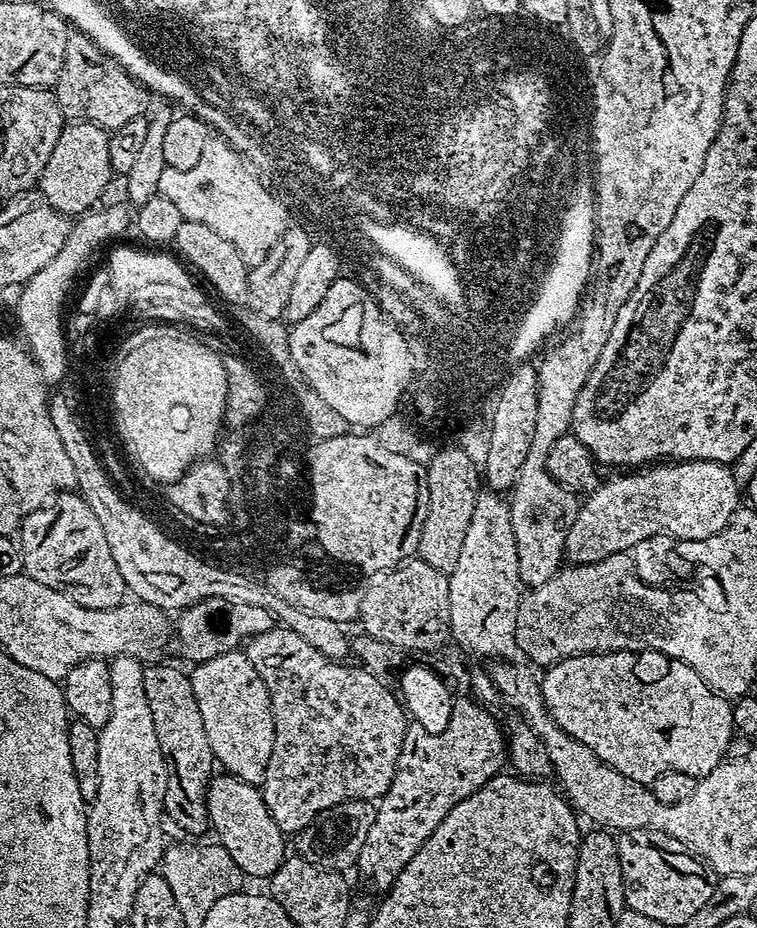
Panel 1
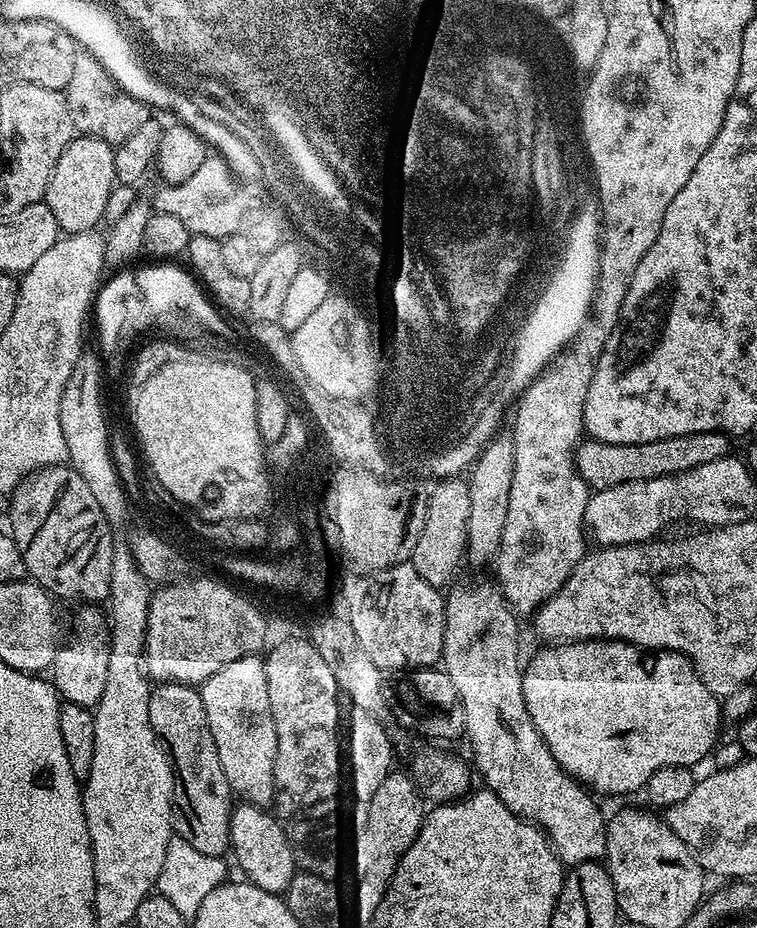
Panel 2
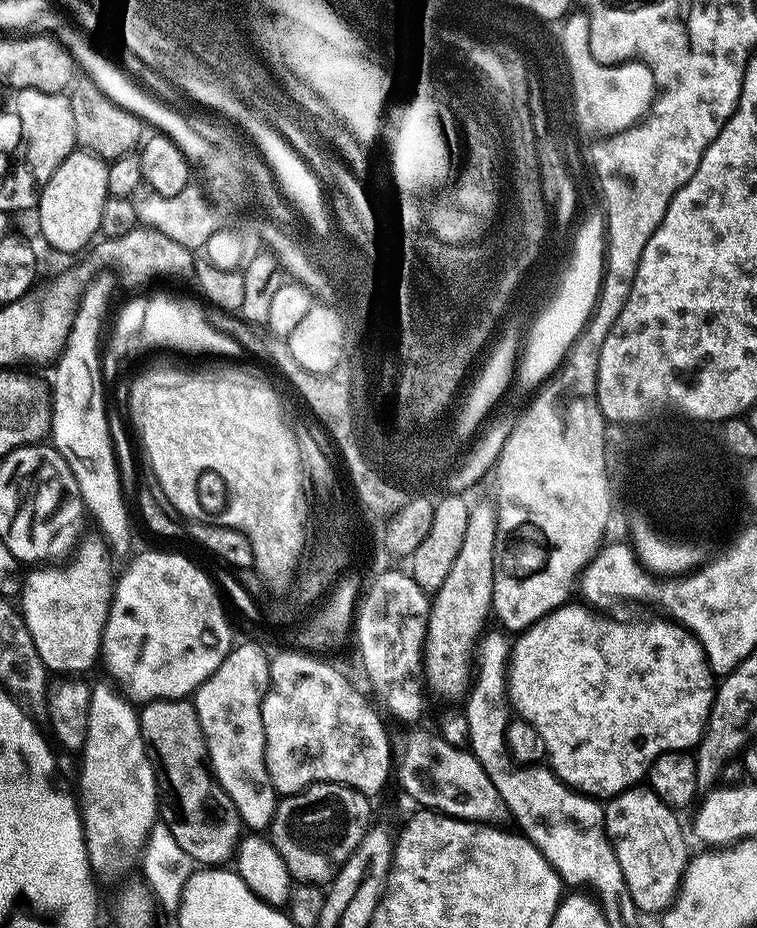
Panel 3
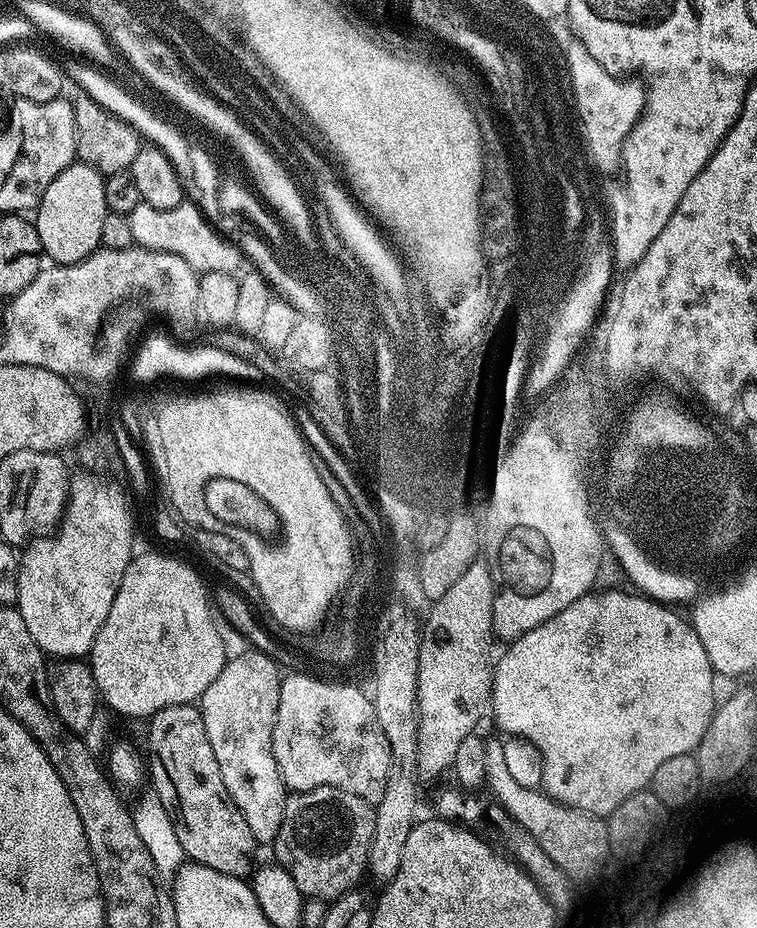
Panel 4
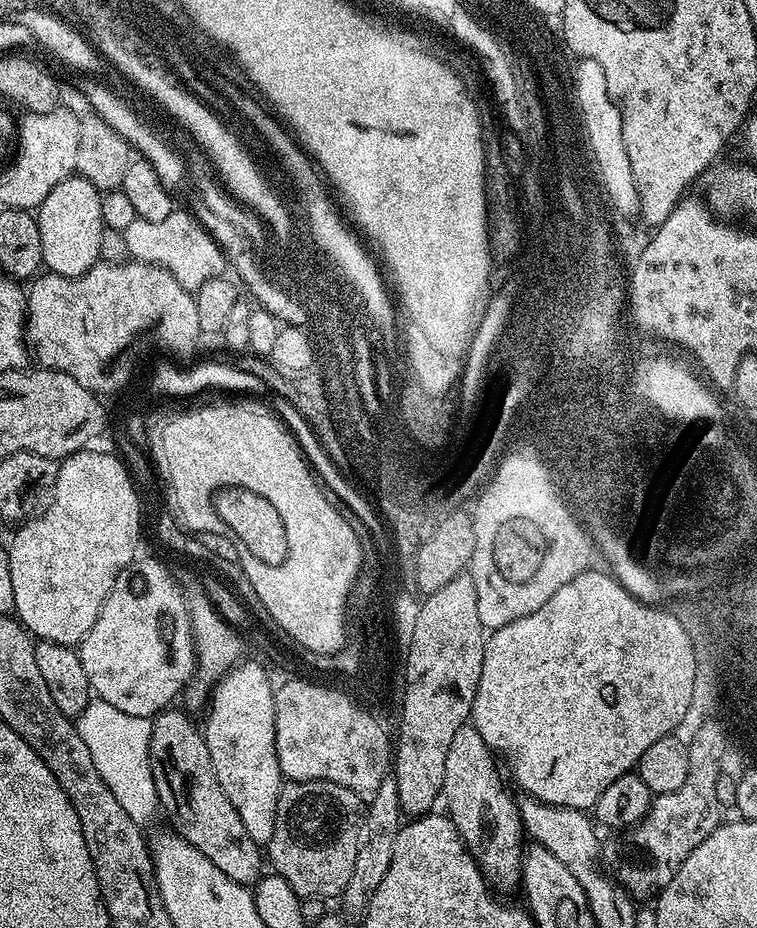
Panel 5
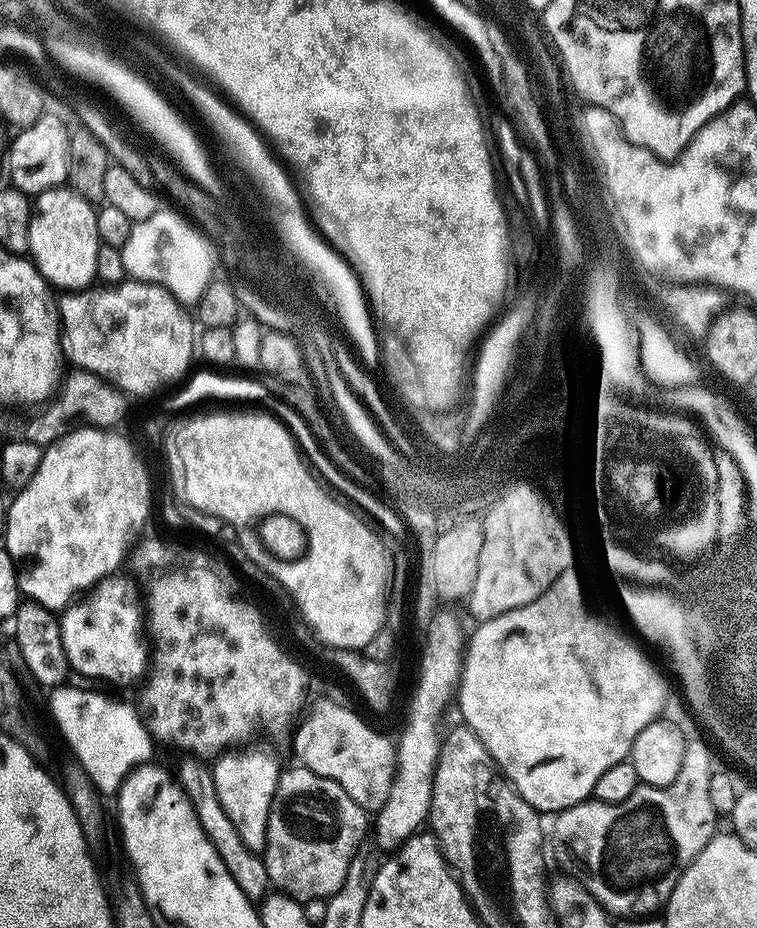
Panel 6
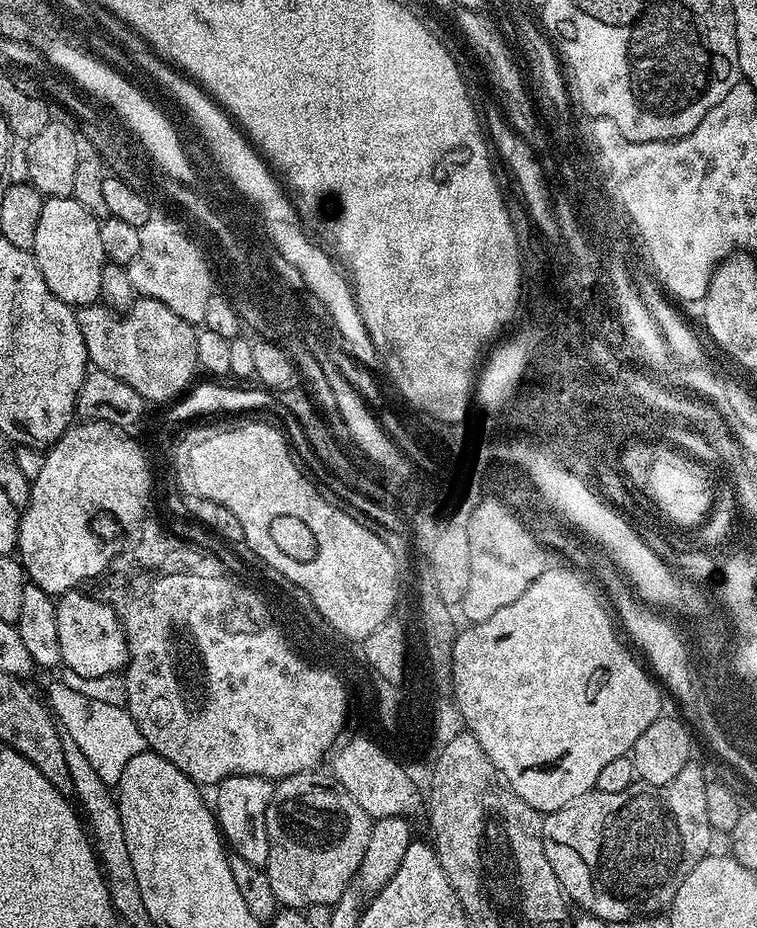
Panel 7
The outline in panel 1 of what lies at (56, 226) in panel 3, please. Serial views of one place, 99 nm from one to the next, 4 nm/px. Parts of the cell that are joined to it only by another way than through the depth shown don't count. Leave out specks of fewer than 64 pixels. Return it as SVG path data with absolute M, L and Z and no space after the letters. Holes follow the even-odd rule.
M65 123L58 146L54 146L54 154L50 154L50 162L46 162L38 181L39 191L48 199L50 206L65 214L84 214L99 201L102 190L114 175L108 138L109 133L97 124Z

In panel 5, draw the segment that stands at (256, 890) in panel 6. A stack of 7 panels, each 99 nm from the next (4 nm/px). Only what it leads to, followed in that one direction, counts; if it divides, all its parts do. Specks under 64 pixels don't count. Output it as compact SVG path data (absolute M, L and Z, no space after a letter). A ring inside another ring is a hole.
M172 711L156 713L148 743L159 807L163 815L165 812L172 819L175 835L194 846L194 850L206 854L226 878L245 886L255 885L262 875L261 845L250 838L246 826L242 826L242 818L238 818L238 810L230 806L230 798L226 798L226 790L222 790L218 774L212 769L203 731L186 713Z

